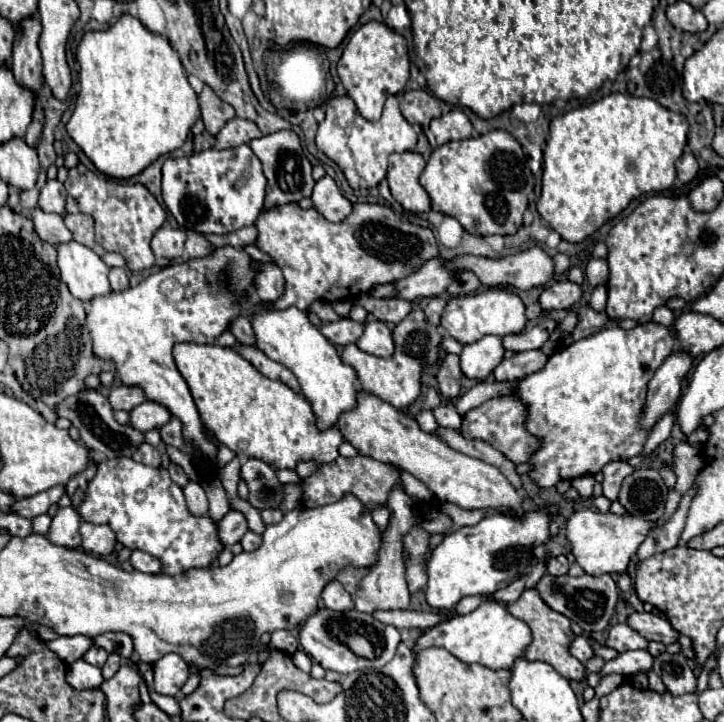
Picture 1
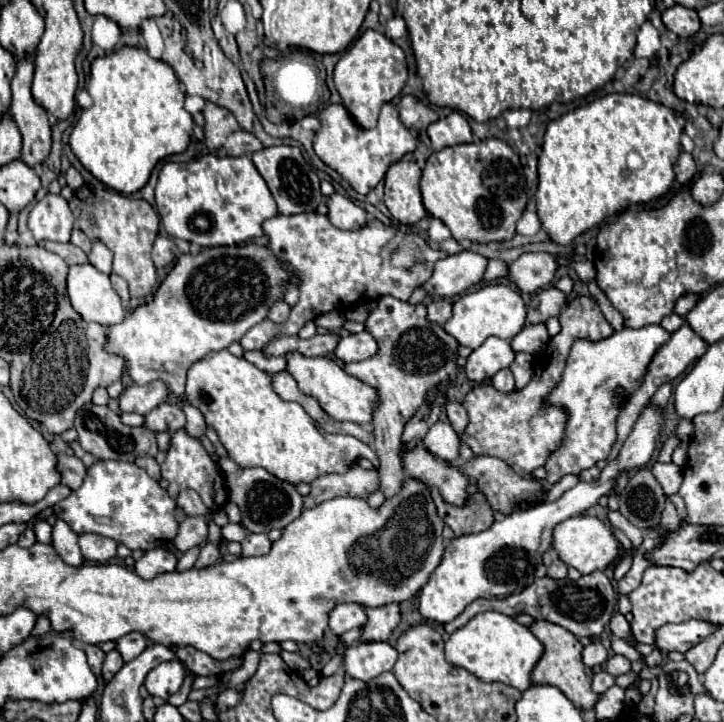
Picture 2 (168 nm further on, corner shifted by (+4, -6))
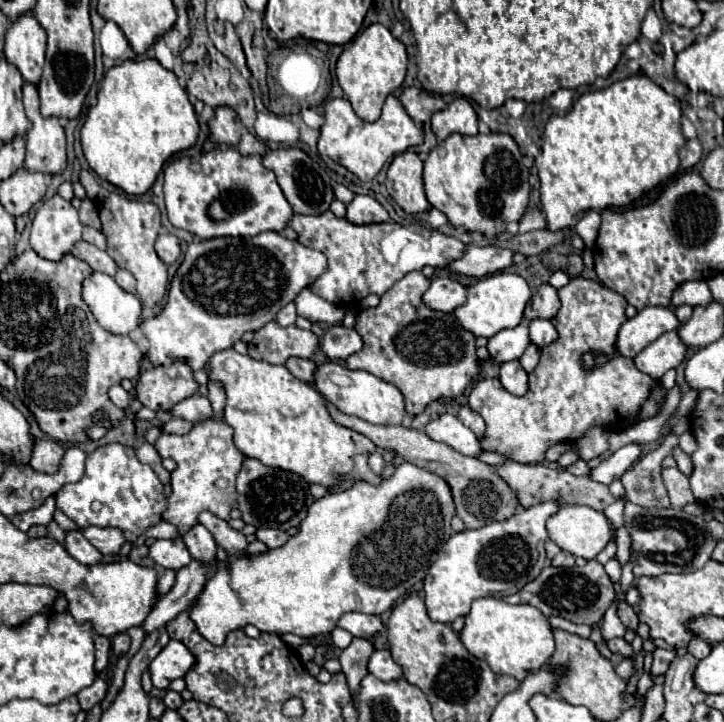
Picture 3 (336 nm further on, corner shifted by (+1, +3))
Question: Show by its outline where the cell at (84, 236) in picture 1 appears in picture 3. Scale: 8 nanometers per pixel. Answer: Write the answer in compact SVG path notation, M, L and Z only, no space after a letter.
M83 226L83 240L97 246L97 248L105 248L105 236L103 232L91 228L91 226Z

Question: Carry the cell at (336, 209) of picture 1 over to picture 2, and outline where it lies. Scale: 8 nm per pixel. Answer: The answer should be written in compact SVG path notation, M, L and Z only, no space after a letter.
M334 193L328 199L328 219L338 227L338 229L360 229L368 221L368 213L354 205L350 199Z

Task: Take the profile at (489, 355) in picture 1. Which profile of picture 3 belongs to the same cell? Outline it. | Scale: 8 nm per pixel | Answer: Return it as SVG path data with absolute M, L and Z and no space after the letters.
M519 324L511 330L501 330L487 342L487 350L491 356L491 362L503 364L509 360L519 360L525 348L531 344L527 324Z

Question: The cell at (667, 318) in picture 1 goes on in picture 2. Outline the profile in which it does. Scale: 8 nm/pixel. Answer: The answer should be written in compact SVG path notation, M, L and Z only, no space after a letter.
M672 313L672 315L668 315L668 317L664 317L662 319L662 323L660 323L666 331L670 331L670 333L674 333L676 329L680 329L682 325L684 325L684 319L680 317L680 315L676 315L676 313Z

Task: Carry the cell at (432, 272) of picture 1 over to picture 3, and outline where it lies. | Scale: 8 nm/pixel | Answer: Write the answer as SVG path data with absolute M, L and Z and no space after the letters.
M467 244L467 250L461 258L449 262L443 270L449 274L461 274L471 278L483 278L511 266L511 250L497 246L475 246Z

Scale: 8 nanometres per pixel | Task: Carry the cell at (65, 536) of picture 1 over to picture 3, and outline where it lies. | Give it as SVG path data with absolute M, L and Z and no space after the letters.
M69 530L67 536L65 536L63 546L81 564L89 564L91 566L91 564L97 564L101 560L101 552L97 552L97 548L93 548L89 544L89 540L83 536L81 530Z

